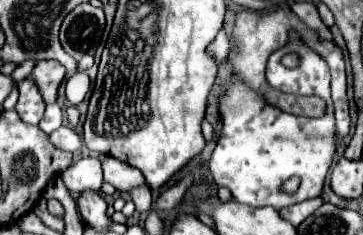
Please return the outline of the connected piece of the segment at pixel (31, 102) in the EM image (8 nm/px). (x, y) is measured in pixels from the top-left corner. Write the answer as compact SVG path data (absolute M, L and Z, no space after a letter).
M28 75L26 79L22 79L18 83L18 91L20 91L20 99L16 103L18 115L22 117L24 123L38 125L44 115L44 99L42 99L32 75Z

